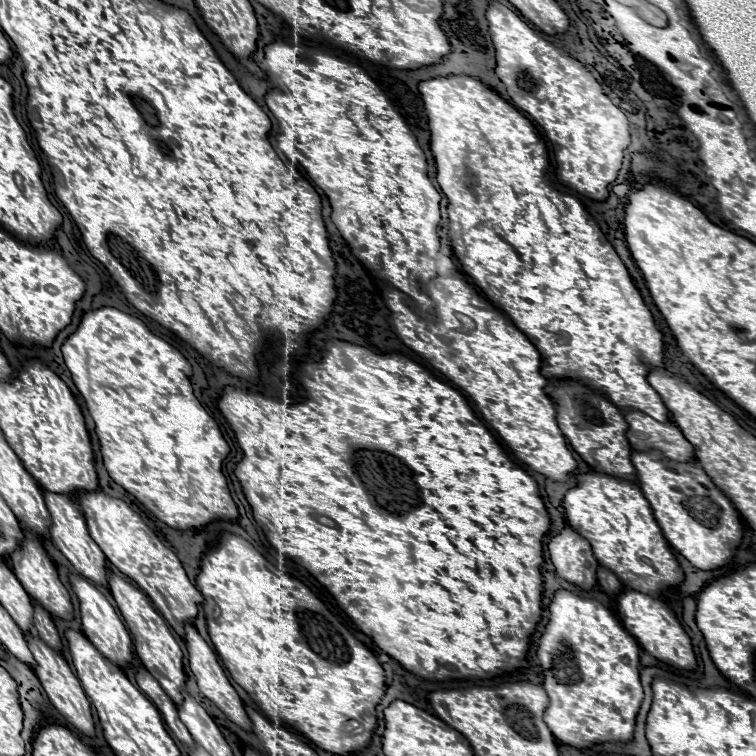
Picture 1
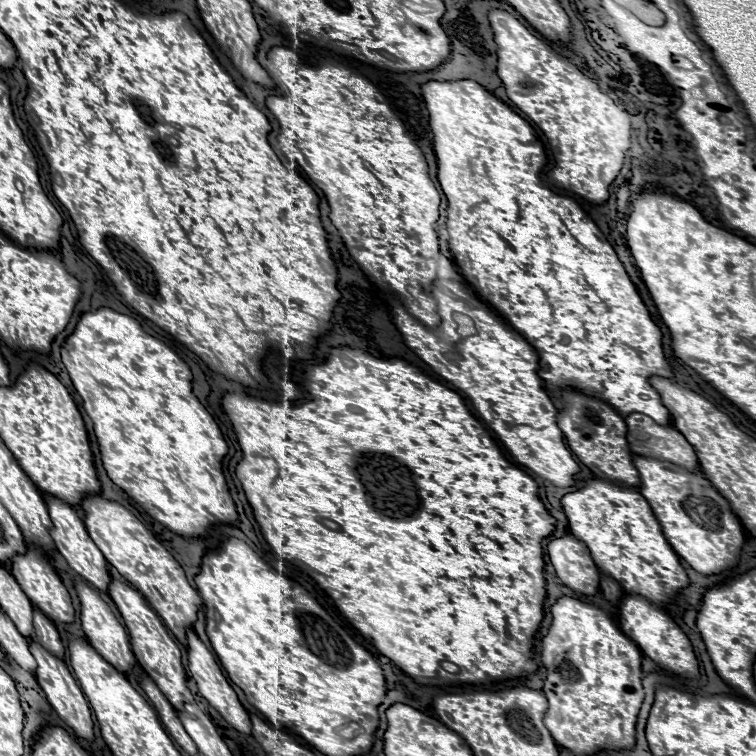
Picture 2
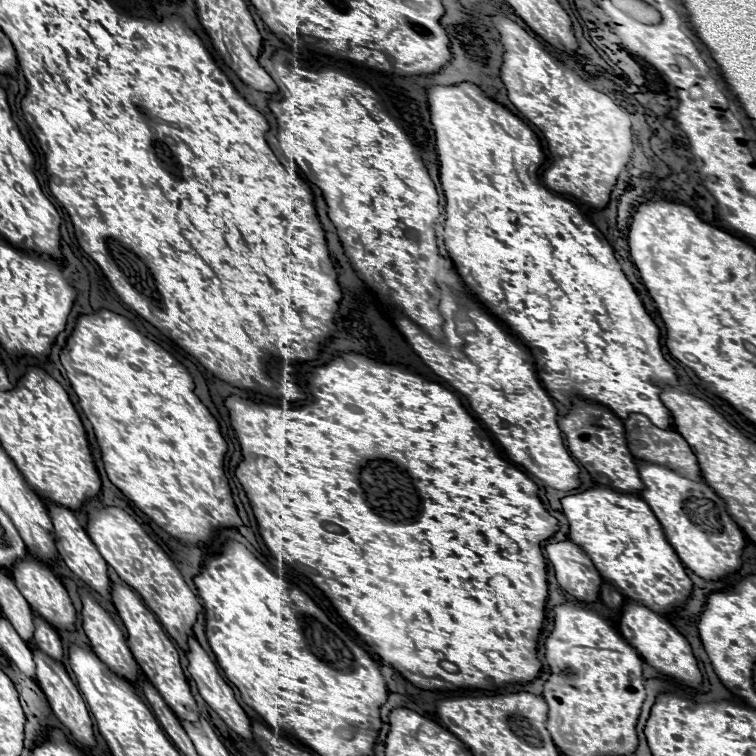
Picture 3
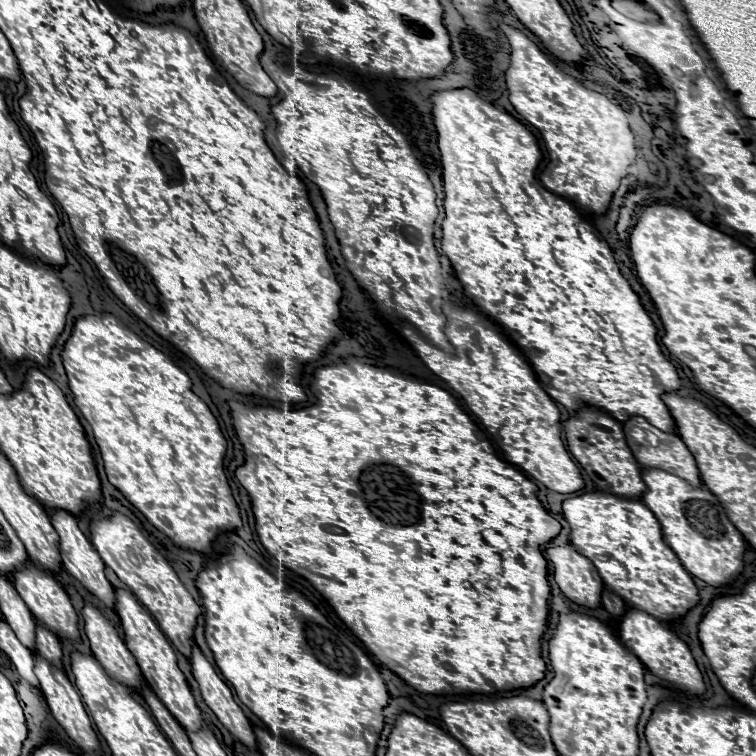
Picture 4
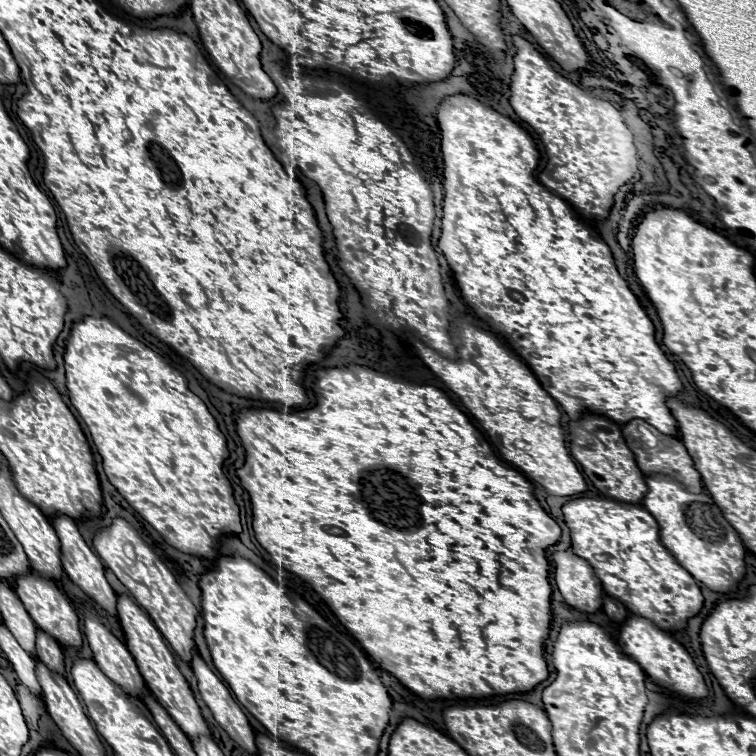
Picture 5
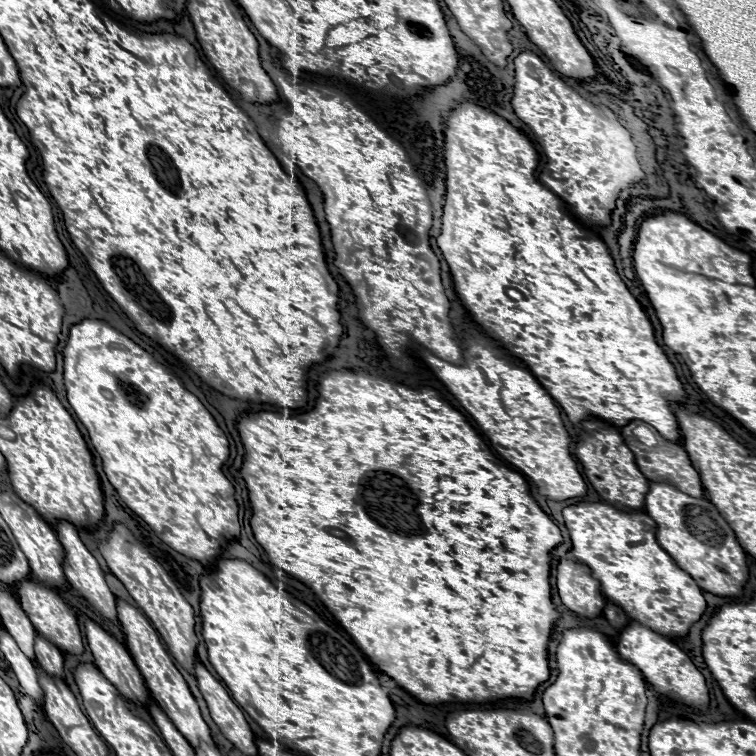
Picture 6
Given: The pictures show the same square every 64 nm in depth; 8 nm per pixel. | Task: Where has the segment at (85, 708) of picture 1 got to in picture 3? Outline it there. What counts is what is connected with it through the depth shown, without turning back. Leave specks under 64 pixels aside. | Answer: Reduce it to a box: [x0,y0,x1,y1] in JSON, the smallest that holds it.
[30,644,96,748]

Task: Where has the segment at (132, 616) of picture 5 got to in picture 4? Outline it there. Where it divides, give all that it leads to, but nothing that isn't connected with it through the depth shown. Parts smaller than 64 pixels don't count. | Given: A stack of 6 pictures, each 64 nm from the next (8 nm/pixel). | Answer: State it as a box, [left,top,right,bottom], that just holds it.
[116,590,202,732]

